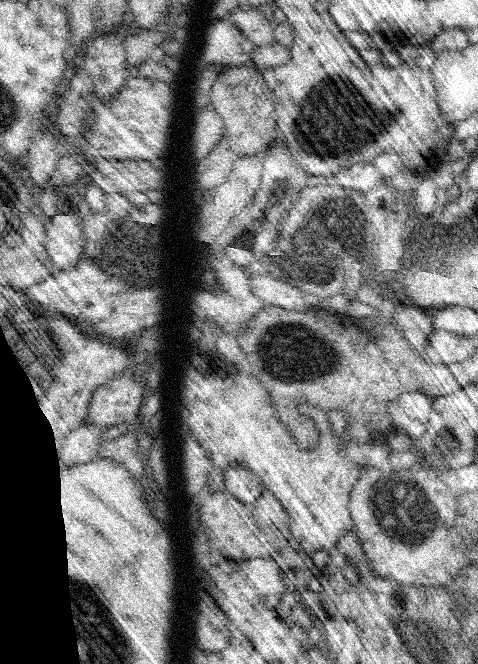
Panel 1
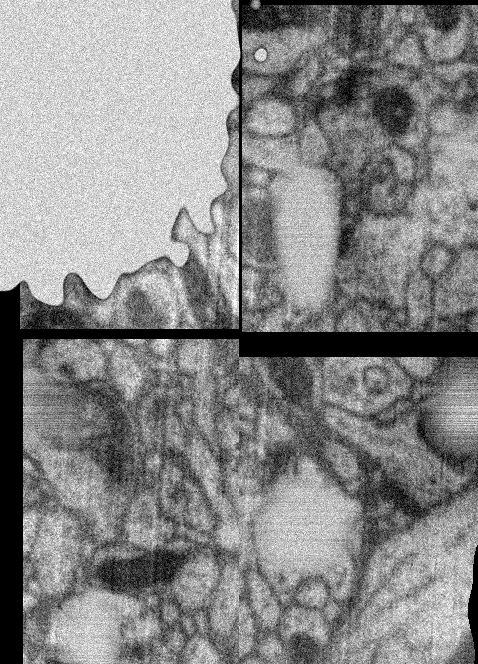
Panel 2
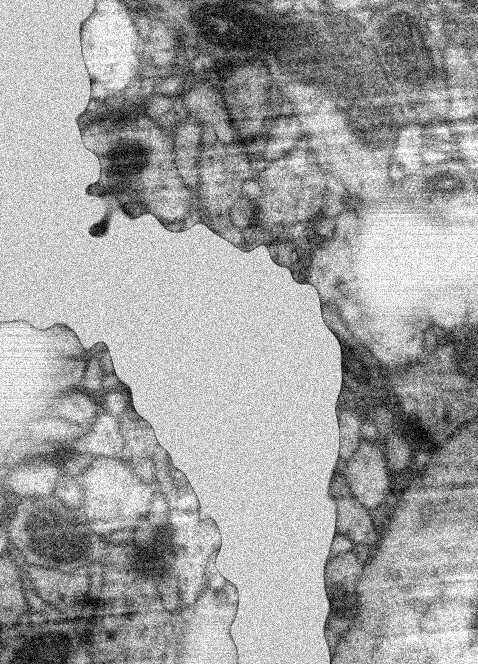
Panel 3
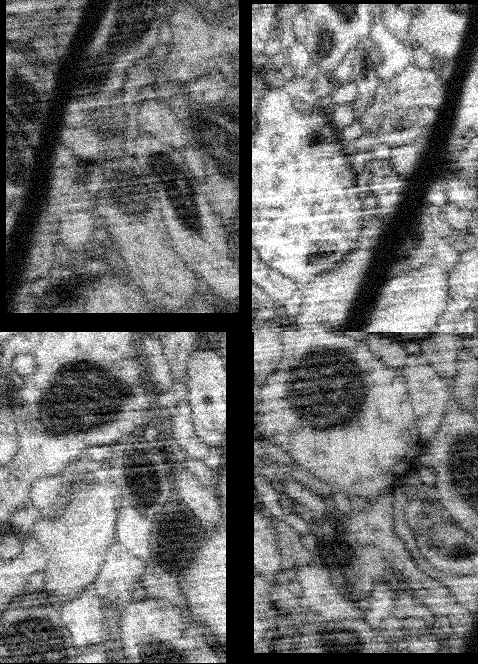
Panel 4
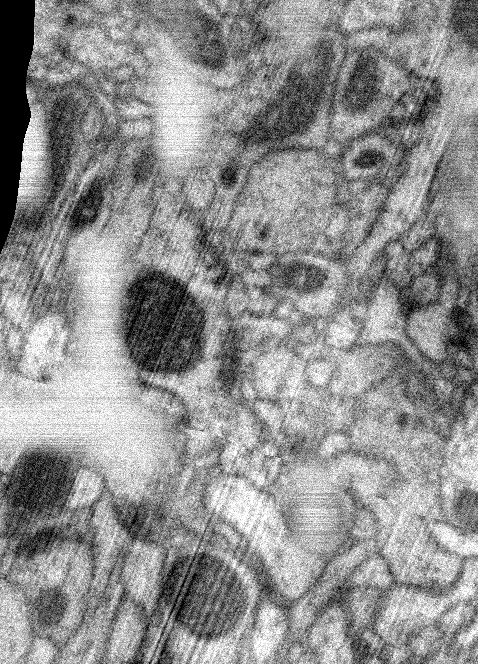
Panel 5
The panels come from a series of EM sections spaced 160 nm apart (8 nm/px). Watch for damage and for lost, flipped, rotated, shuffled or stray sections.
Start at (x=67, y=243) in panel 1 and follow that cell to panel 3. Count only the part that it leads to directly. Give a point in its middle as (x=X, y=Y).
(x=448, y=309)

